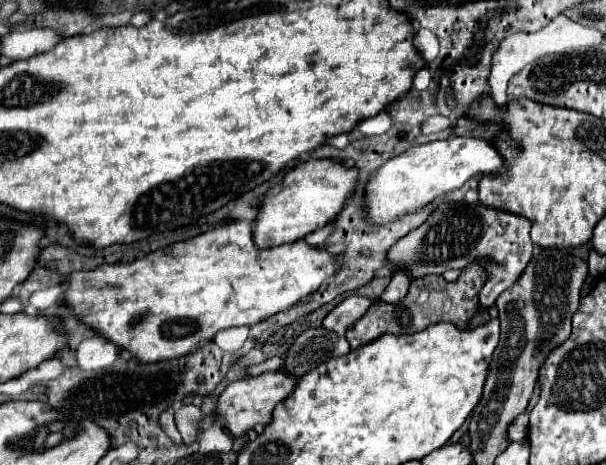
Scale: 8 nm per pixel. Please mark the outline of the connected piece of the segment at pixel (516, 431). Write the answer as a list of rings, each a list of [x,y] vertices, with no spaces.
[[[525,412],[523,416],[519,416],[519,420],[515,420],[515,424],[511,424],[511,430],[509,430],[511,442],[523,440],[523,438],[527,436],[527,424],[529,424],[529,416],[527,416],[527,412]]]

